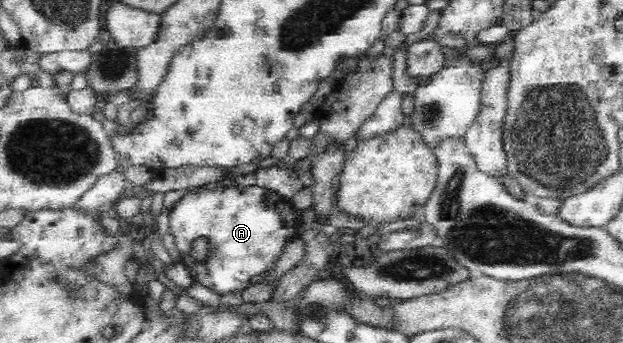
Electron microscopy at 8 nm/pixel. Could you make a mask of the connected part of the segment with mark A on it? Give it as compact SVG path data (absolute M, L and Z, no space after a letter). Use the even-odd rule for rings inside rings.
M234 182L231 185L215 187L190 187L170 209L169 233L174 237L175 248L181 254L180 264L184 264L188 269L192 281L204 284L218 296L224 296L240 294L250 283L255 282L260 274L273 270L286 244L294 238L299 225L300 218L296 216L290 200L263 186L236 185ZM200 238L208 242L208 254L204 260L196 260L192 256L192 246Z

